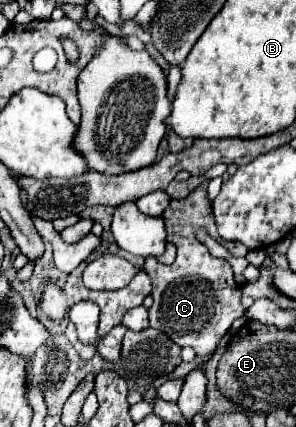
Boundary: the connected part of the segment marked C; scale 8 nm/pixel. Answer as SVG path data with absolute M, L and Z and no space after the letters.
M206 188L194 190L184 200L172 200L164 210L164 222L168 240L178 248L178 256L170 266L160 264L156 258L148 256L142 264L144 272L152 278L154 304L150 308L150 326L162 330L172 338L178 346L190 346L198 356L212 354L216 350L218 340L230 330L232 322L244 314L244 306L240 304L240 288L234 282L232 268L226 260L216 260L208 254L208 248L200 244L194 236L198 228L206 228L212 238L224 244L234 256L246 256L248 248L244 244L226 242L218 232L212 216L212 202L208 200Z

